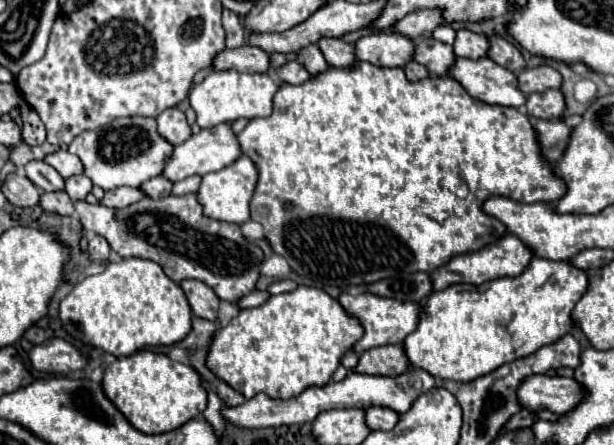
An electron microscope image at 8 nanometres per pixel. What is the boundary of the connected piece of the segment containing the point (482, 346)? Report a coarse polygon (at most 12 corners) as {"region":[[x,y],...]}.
{"region":[[566,260],[426,298],[404,346],[354,372],[412,364],[470,382],[574,328],[588,276]]}

